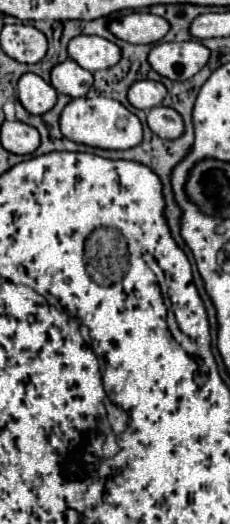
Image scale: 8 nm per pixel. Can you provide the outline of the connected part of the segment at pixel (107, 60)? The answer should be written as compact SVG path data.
M76 36L68 44L68 56L84 70L96 72L114 66L120 60L120 48L100 36Z

